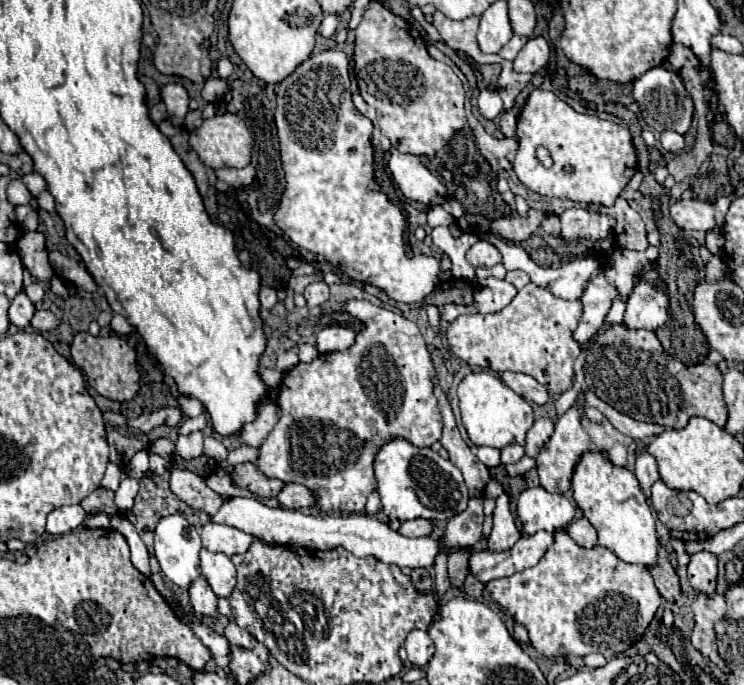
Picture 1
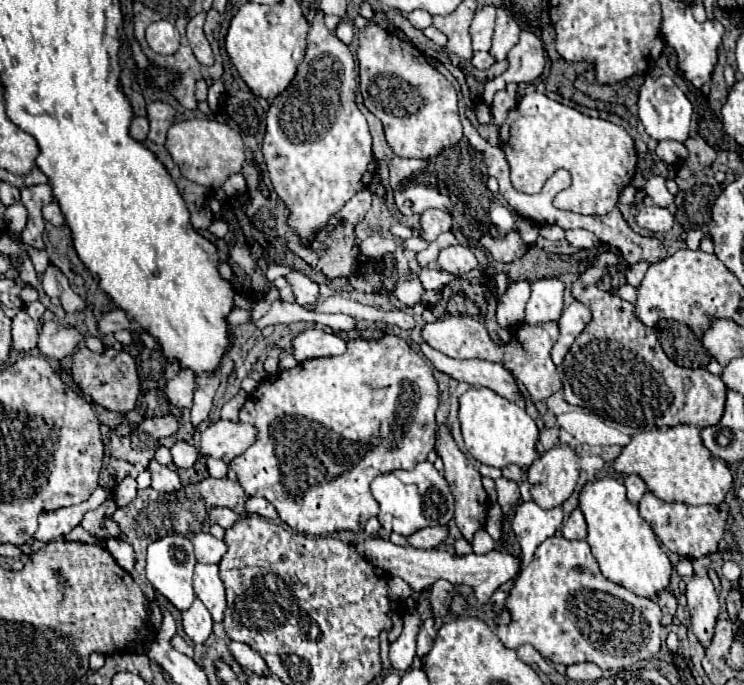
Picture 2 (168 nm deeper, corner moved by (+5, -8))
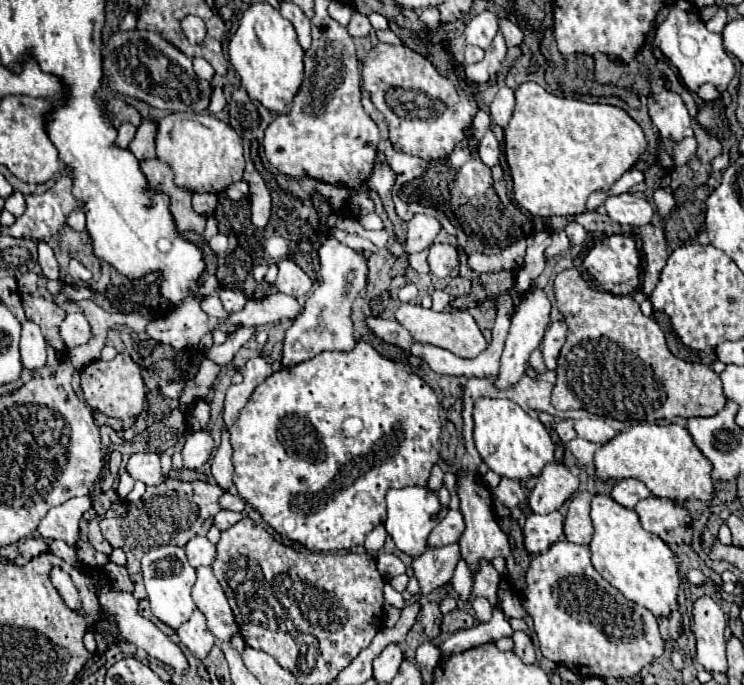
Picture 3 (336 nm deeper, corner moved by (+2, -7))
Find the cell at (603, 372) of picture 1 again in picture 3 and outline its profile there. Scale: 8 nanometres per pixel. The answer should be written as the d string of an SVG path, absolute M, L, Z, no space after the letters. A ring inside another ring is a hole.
M570 267L556 275L554 297L568 327L568 337L558 357L556 385L552 389L552 405L556 409L586 409L594 415L618 421L654 421L694 415L708 417L726 405L720 377L708 365L688 363L674 357L666 347L666 339L658 323L640 311L632 295L596 291L582 279L578 269Z

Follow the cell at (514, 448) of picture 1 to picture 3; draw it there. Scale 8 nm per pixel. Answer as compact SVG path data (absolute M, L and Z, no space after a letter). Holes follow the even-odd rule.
M502 479L496 489L492 489L494 505L506 505L506 507L520 507L522 511L528 511L528 497L518 481Z

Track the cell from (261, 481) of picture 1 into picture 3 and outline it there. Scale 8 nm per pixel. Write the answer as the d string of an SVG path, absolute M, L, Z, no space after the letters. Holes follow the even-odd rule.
M166 479L160 485L146 487L146 493L142 495L144 513L140 515L140 521L130 521L130 513L128 513L126 523L122 523L122 529L118 529L120 533L114 533L114 529L102 529L102 533L110 541L110 545L120 547L126 553L126 559L128 559L126 569L134 583L132 595L136 599L146 599L146 589L142 583L138 583L138 563L140 563L142 549L152 547L152 545L168 545L174 541L176 535L188 533L188 531L192 531L194 535L206 535L208 529L212 527L214 515L220 511L218 497L222 493L224 491L218 485L210 485L206 481L186 483L186 481Z

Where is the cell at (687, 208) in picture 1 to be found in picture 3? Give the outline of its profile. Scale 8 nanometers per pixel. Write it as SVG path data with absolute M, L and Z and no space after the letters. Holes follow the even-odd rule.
M632 193L606 195L602 207L612 221L618 221L622 225L640 227L640 225L650 223L654 215L654 207L646 199L640 199Z

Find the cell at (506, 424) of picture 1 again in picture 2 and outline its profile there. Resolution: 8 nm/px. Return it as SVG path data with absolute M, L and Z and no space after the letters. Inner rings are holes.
M473 386L463 396L459 396L459 422L469 454L481 464L497 468L517 464L521 468L529 468L533 460L539 458L535 450L539 430L533 418L525 412L523 406L509 402L507 398L501 398L489 388Z

